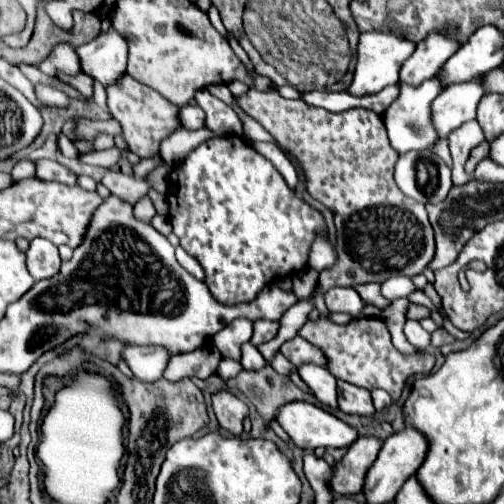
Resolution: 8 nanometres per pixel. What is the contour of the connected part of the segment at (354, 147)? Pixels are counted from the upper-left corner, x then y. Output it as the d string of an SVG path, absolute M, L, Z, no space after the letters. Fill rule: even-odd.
M249 90L237 102L275 138L277 146L283 152L287 152L291 158L297 160L305 176L303 186L307 188L307 192L315 200L323 202L335 214L337 264L333 264L331 268L325 268L319 274L317 292L321 296L325 296L325 292L335 286L357 288L359 284L365 284L365 282L385 282L391 276L401 276L401 274L417 276L429 266L429 262L435 256L435 232L427 218L425 206L417 200L407 198L399 190L393 178L399 154L389 146L381 114L367 108L329 112L323 108L309 106L303 100L287 100L275 90L269 90L269 92ZM391 208L393 208L393 242L391 242Z

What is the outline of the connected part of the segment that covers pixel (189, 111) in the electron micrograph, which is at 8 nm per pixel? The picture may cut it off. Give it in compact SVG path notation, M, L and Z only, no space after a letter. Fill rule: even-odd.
M183 106L183 108L179 108L179 122L187 130L203 128L203 118L205 118L205 114L203 114L203 110L199 106Z

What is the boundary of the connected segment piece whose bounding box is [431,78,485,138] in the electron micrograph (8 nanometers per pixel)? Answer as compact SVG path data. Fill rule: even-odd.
M481 78L465 84L455 84L443 90L431 104L433 126L437 136L447 138L451 130L475 118L475 108L483 94L485 90L481 88Z

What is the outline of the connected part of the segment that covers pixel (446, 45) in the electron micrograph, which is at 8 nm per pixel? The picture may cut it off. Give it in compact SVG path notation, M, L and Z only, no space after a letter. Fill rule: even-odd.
M431 34L429 40L417 44L415 52L401 66L399 84L419 86L421 82L433 78L437 70L447 62L447 58L459 48L459 44L443 34Z

